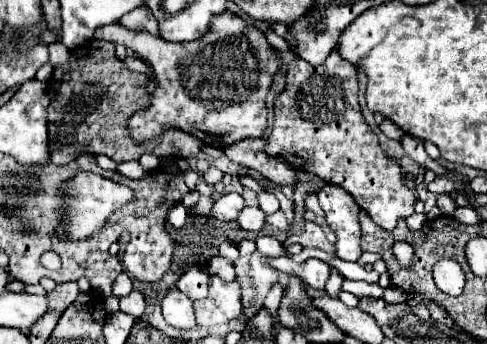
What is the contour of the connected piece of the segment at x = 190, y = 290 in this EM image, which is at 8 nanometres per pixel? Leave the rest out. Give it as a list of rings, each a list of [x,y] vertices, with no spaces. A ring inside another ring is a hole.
[[[185,267],[181,277],[177,279],[177,287],[191,299],[197,301],[197,297],[205,297],[205,281],[209,281],[209,273],[203,267]]]

